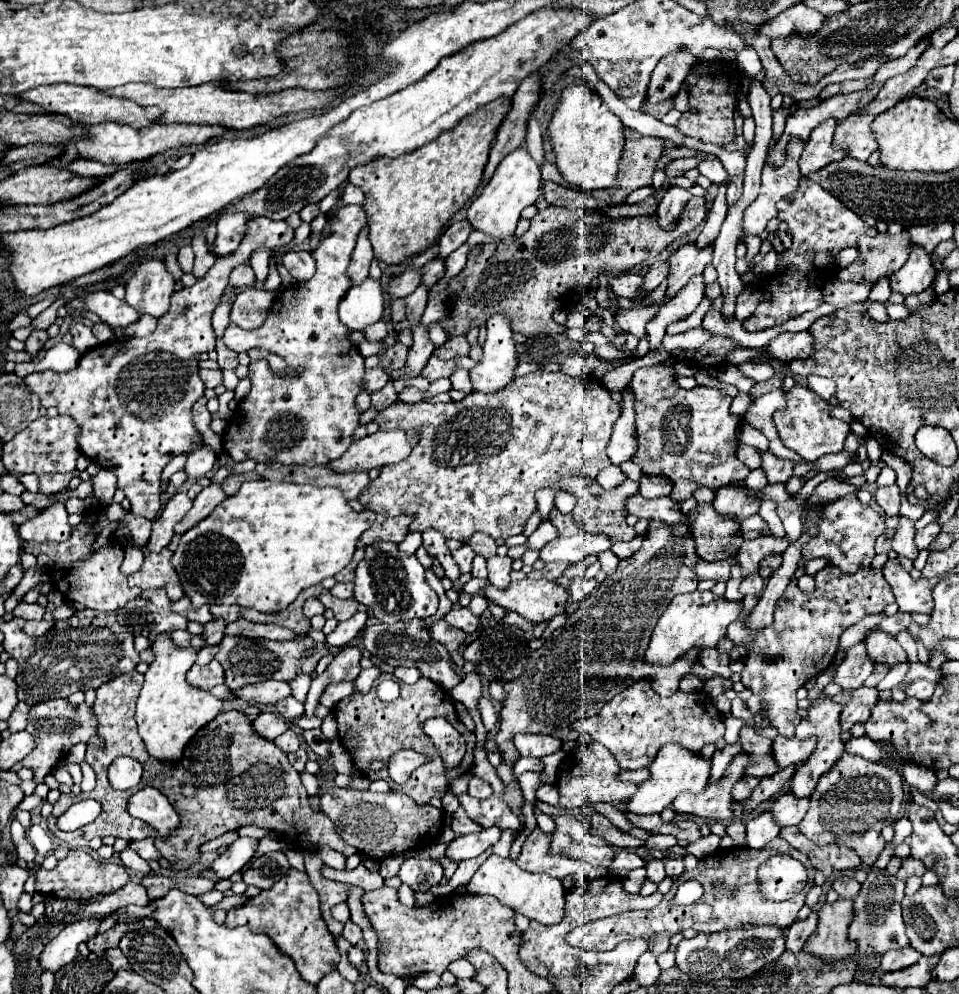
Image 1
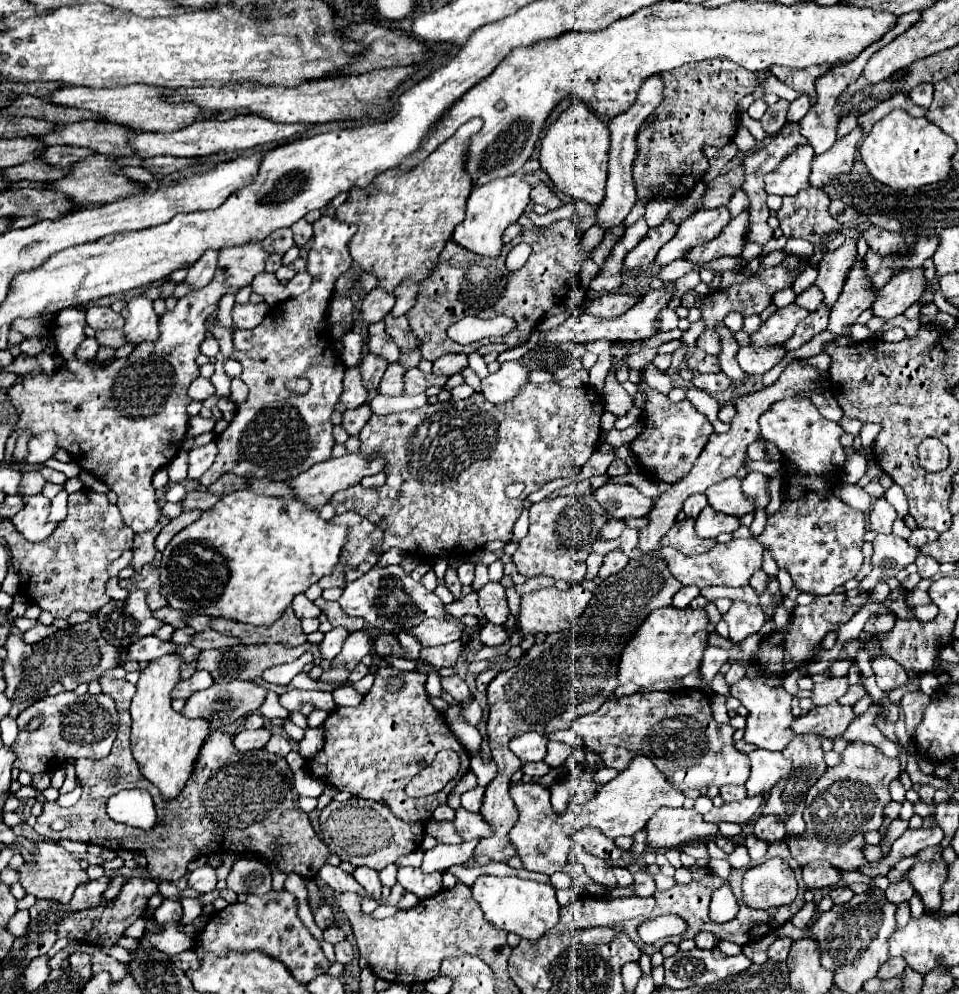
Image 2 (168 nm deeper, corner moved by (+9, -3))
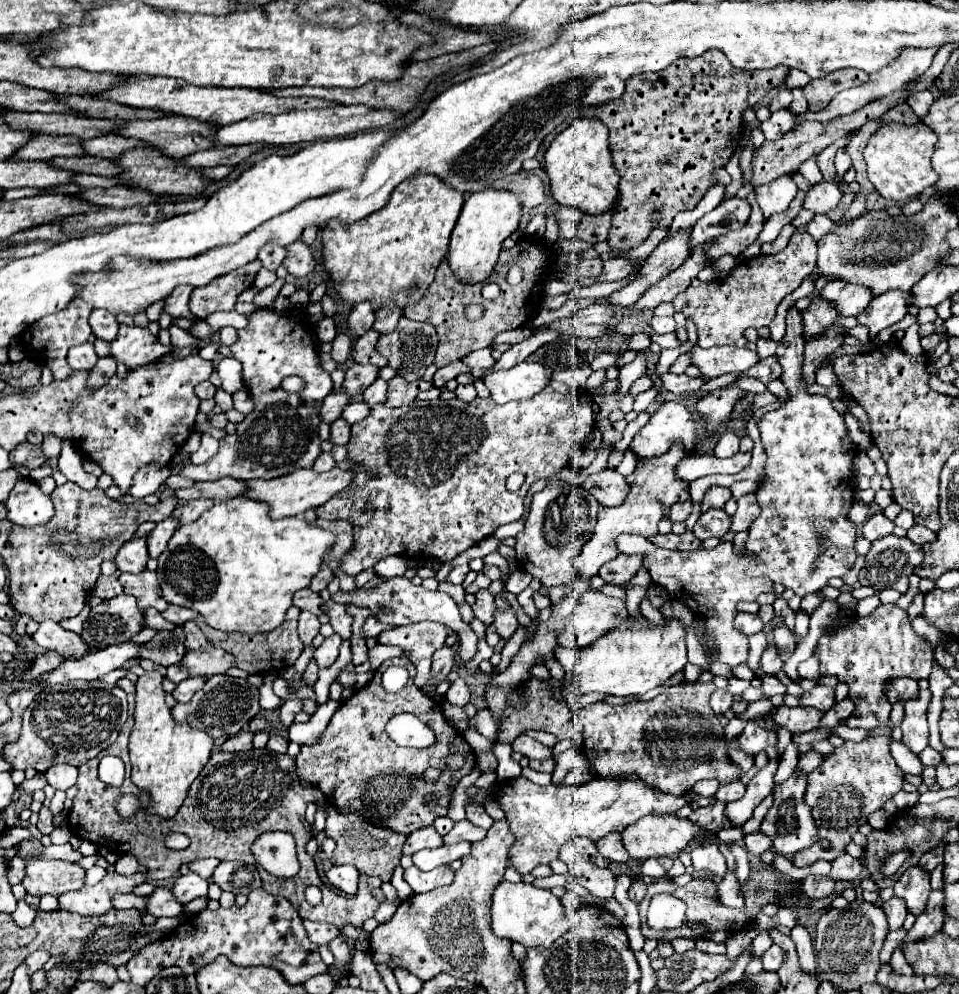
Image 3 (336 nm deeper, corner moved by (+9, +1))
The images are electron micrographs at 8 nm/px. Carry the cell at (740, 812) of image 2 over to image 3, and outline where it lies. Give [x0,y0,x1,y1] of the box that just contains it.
[689,801,731,831]

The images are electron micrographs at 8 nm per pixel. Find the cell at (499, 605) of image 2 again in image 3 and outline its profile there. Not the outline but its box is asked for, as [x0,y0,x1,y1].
[493,593,519,639]

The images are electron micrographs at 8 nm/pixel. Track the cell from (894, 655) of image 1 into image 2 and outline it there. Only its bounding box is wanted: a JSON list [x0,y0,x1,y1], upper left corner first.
[871,656,909,691]

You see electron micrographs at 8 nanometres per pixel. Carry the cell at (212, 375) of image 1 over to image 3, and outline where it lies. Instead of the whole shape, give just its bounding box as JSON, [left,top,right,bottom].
[195,381,215,399]

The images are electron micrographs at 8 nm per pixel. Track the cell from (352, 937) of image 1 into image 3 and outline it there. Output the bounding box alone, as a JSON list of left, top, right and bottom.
[303,921,339,945]

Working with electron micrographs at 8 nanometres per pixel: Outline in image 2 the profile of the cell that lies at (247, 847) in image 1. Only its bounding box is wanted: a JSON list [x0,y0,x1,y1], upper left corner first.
[187,865,217,893]

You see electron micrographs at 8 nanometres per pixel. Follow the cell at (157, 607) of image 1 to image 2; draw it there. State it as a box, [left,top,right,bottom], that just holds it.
[95,591,163,649]

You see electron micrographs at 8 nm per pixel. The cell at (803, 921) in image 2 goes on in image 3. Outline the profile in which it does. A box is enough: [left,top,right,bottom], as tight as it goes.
[791,925,815,971]

